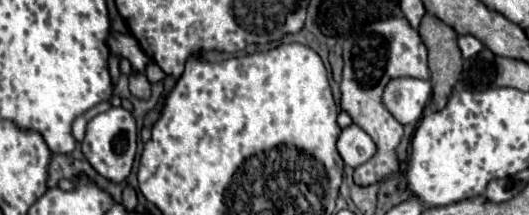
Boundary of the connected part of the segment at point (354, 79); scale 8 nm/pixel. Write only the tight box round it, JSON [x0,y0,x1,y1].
[341,17,429,185]

